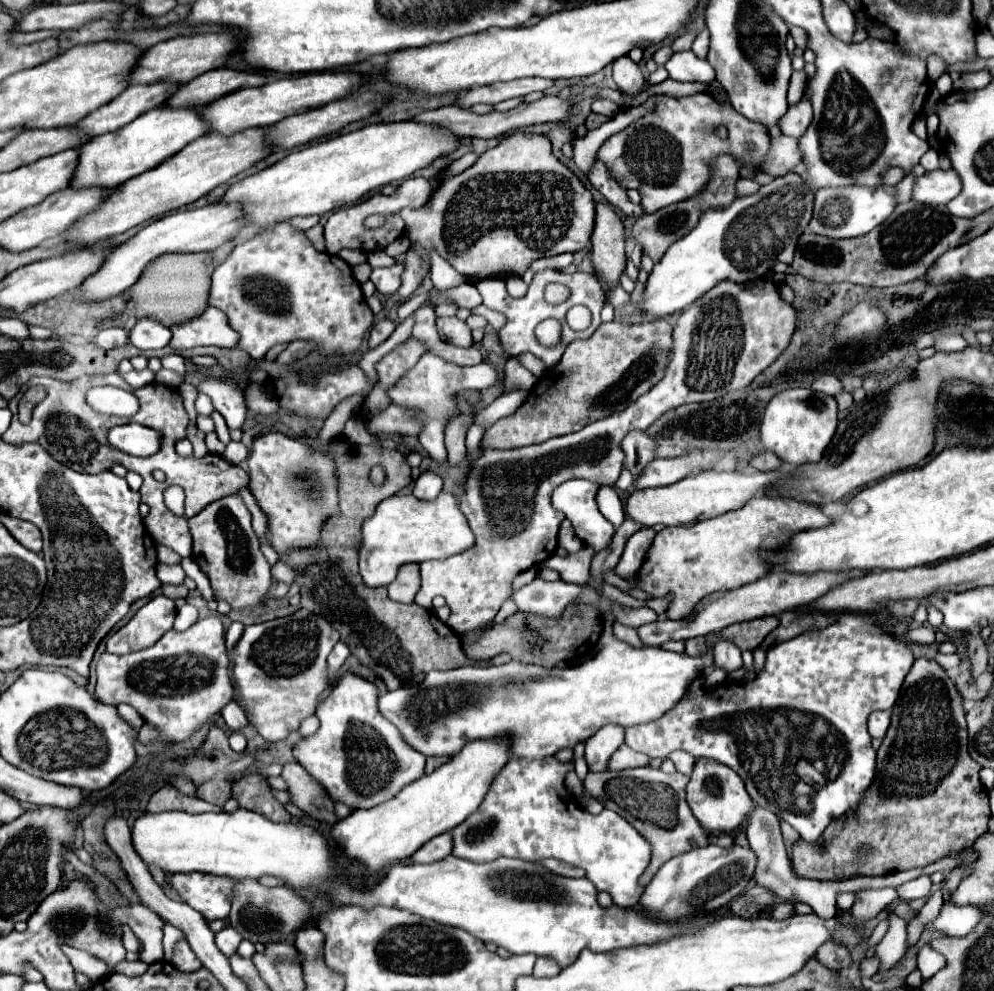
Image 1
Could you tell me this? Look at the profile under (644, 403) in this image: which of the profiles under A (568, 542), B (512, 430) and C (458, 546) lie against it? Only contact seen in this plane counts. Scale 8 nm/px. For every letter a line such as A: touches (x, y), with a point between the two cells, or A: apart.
A: touches (557, 532)
B: touches (603, 417)
C: touches (459, 551)

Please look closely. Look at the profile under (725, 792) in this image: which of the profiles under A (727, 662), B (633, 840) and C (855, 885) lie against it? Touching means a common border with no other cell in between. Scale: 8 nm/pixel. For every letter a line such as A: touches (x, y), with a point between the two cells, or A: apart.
A: apart
B: apart
C: touches (750, 812)

